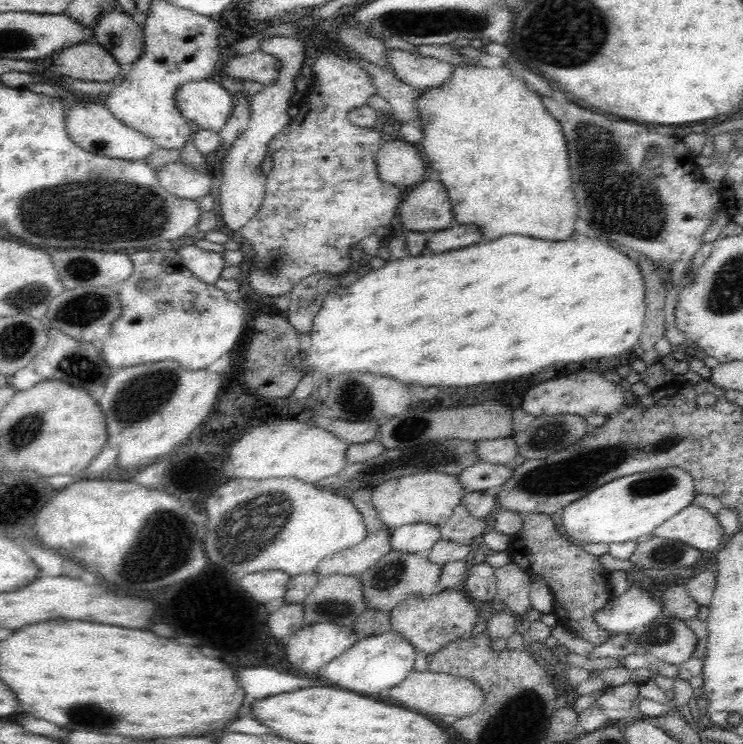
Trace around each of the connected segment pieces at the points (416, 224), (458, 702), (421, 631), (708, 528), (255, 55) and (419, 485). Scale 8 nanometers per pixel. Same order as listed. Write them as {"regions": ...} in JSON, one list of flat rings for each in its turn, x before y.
{"regions":[[[436,176,411,186,397,208,408,231,442,230,455,220,446,187]],[[413,670,408,676,390,689,390,698,396,700,400,706,424,714,428,718,441,718,443,716,463,717,481,709,483,703,482,689,479,684,469,678,454,676,452,674,434,673,428,670,418,672]],[[454,560,445,564,437,584,439,592,430,594,428,598,408,596,403,599,390,611,391,630,400,632,400,635,407,638,418,652,426,655,438,652,454,640,469,636,476,624,478,611,474,605,475,600,468,597,460,588,465,578,465,560]],[[692,504,657,526,652,536,671,542,685,542,700,551,712,550,712,553,721,548,727,539,717,515,712,515,704,507]],[[258,50,232,58,221,73,228,78,241,78,259,84,272,84,278,78,278,61,274,56]],[[428,472,390,479,372,489,371,499,378,519,392,529,418,522,442,525,452,516,466,494,458,477,452,474]]]}

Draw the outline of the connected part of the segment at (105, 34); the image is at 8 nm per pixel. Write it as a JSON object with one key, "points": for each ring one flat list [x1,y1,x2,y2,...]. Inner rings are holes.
{"points":[[106,10,93,28,96,44,118,63,133,64,143,54,143,28,124,10]]}

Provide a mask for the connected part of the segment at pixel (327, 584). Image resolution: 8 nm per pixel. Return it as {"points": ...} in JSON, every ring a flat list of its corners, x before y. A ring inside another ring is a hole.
{"points":[[330,574,320,577,304,599,303,621,305,625,335,622,351,627,366,608,358,575]]}

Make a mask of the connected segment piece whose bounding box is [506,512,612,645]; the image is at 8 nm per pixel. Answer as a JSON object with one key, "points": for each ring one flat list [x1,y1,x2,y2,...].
{"points":[[534,512,523,513,521,517,522,530,514,534,514,540,508,544,506,550,511,556,511,562,525,570,531,578,535,576,548,583,554,595,554,612,568,613,564,622,568,630,576,632,580,638,593,645,606,642,611,633,595,621,595,615,612,600,608,588,608,579,612,572,604,569,599,557,588,554,580,542,572,542,570,538,562,535,550,515]]}

